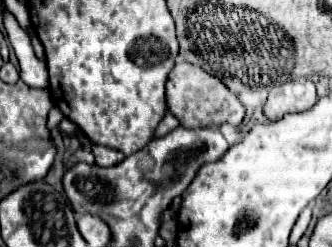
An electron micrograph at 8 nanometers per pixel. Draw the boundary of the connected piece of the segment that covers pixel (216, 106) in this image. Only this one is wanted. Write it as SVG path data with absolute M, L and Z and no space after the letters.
M177 63L167 79L167 105L169 111L181 121L183 127L209 127L209 125L239 125L245 117L245 107L237 99L235 93L231 93L217 77L207 75L201 67L195 67L191 63Z

